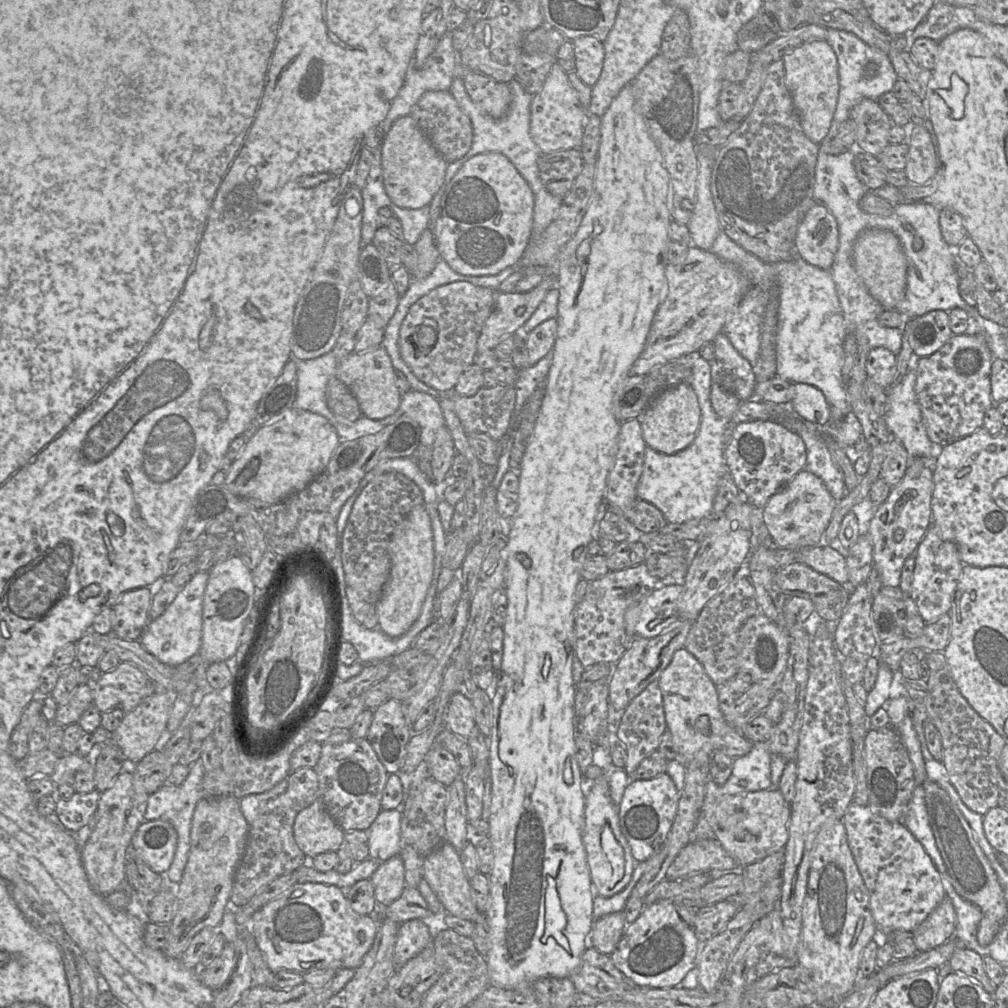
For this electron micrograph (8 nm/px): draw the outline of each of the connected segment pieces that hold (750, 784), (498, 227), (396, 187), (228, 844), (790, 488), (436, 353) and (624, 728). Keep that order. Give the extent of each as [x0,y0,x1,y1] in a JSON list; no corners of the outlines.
[[719,743,771,795],[434,152,534,276],[381,116,448,209],[161,797,248,959],[762,469,836,548],[398,281,499,393],[615,680,666,776]]

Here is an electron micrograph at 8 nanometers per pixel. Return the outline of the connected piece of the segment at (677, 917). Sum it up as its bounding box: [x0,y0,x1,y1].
[609,900,701,988]

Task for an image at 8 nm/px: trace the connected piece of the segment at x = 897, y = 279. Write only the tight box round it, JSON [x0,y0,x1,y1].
[853,230,908,310]

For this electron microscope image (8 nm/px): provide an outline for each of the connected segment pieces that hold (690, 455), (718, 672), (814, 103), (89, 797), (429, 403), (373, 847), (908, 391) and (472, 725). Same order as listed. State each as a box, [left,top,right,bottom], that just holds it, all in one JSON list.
[[636,351,729,523],[684,574,759,686],[784,40,839,145],[55,793,101,832],[395,390,445,447],[366,809,403,862],[884,367,938,461],[445,693,477,739]]

